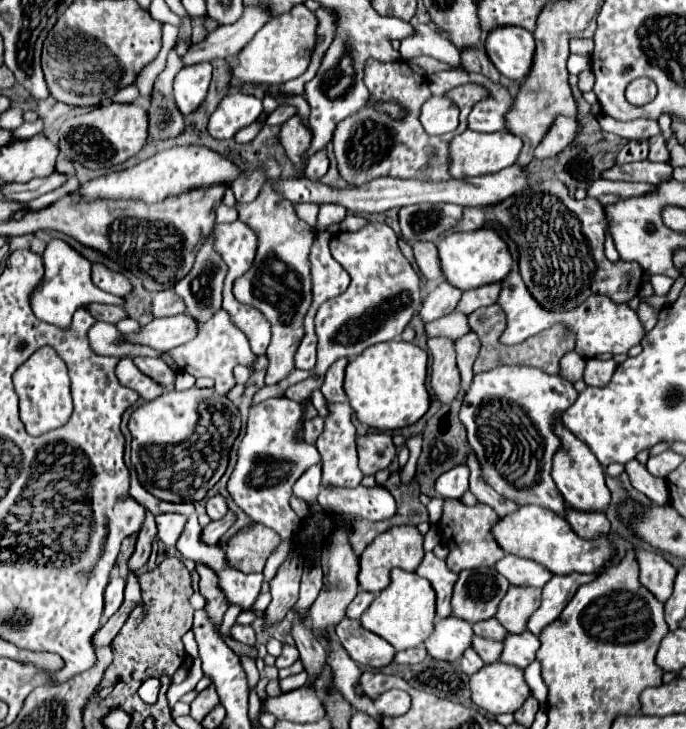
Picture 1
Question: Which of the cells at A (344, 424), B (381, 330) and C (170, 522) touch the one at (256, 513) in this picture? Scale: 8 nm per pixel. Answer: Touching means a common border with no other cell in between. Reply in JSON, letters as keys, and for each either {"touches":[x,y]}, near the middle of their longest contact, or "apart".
{"A":{"touches":[318,452]},"B":{"touches":[267,399]},"C":"apart"}

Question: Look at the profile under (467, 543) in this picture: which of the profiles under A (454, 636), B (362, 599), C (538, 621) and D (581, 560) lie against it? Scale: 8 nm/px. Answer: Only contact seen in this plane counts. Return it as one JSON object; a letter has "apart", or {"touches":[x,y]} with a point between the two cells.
{"A":"apart","B":"apart","C":"apart","D":{"touches":[493,536]}}

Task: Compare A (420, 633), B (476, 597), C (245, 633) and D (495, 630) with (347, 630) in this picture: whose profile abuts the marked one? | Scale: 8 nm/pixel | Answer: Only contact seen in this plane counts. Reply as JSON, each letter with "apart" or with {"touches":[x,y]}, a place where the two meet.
{"A":{"touches":[377,635]},"B":"apart","C":"apart","D":"apart"}

